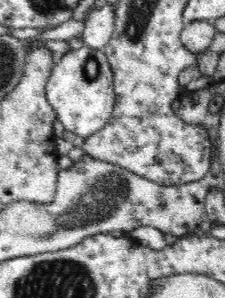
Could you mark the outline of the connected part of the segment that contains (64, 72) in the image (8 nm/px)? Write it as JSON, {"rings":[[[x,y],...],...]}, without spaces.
{"rings":[[[86,43],[77,50],[63,54],[61,61],[55,63],[51,69],[45,85],[46,98],[64,129],[73,131],[75,135],[86,140],[93,133],[103,129],[105,123],[111,119],[113,105],[115,105],[113,72],[104,50],[93,49]]]}

